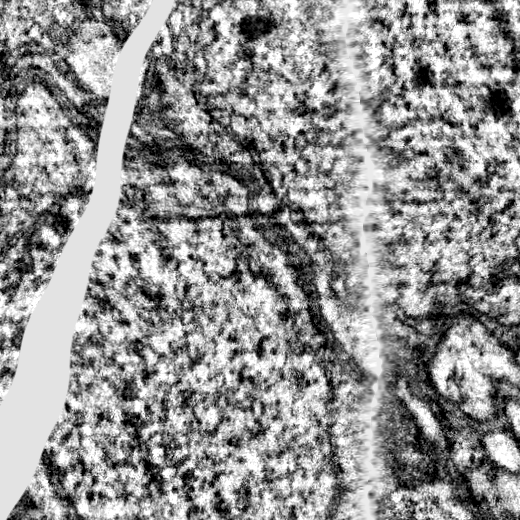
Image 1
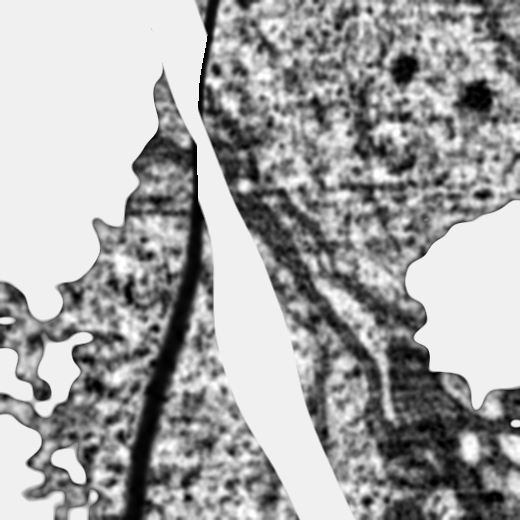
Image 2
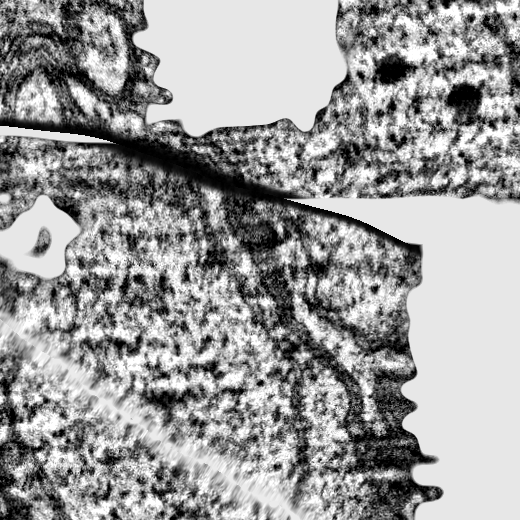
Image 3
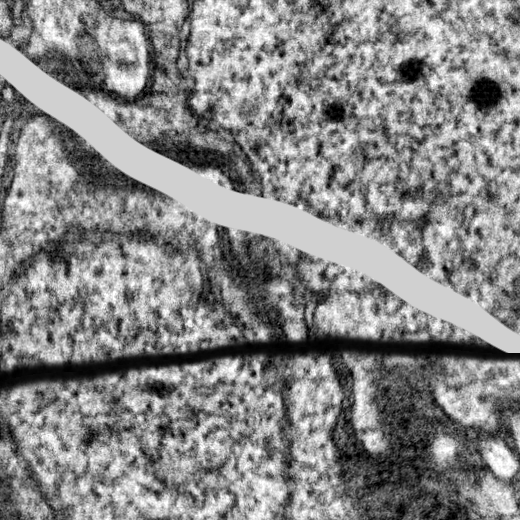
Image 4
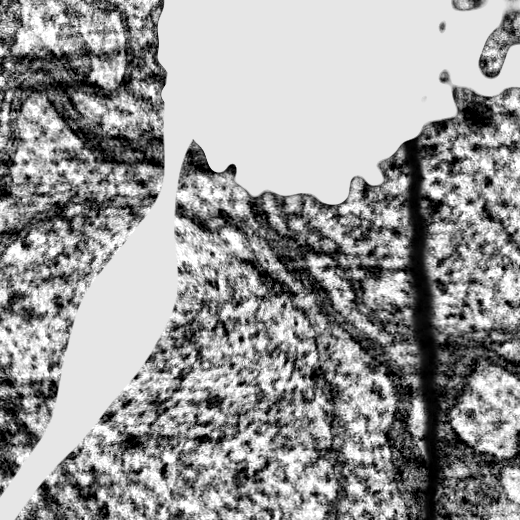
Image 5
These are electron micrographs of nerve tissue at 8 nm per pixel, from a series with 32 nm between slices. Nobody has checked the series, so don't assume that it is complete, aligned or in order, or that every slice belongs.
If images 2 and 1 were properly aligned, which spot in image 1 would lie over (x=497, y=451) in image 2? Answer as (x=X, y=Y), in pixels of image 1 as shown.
(x=488, y=457)

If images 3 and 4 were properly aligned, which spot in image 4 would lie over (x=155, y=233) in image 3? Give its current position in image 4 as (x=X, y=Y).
(x=148, y=271)

